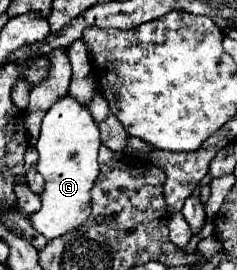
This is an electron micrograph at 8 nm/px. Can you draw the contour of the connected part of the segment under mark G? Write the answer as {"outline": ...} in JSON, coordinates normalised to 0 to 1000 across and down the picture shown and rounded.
{"outline":[[[295,352],[245,367],[177,441],[160,559],[160,641],[194,663],[177,715],[177,774],[127,804],[135,841],[194,885],[262,878],[363,819],[388,774],[388,685],[422,641],[414,619],[422,485],[380,411]]]}

